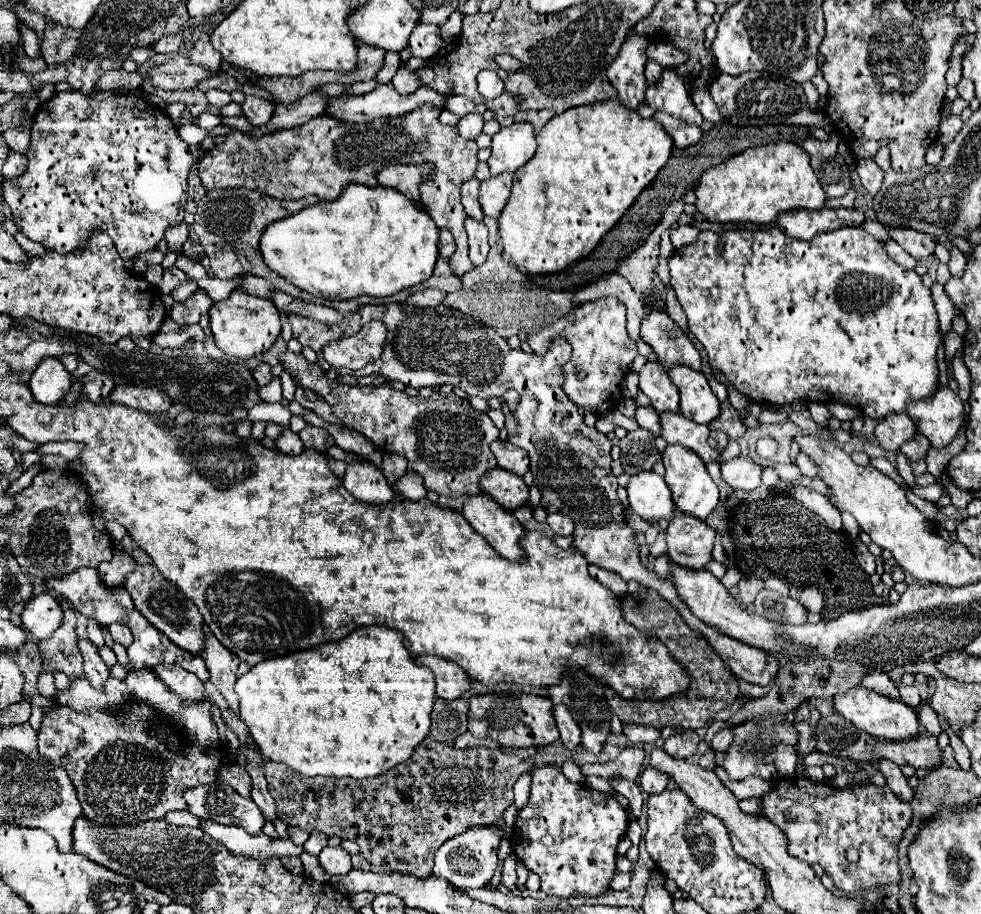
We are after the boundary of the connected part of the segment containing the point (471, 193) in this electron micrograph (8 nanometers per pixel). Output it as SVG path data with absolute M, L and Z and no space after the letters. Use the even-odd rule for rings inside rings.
M476 178L468 180L464 186L462 186L462 204L466 208L466 214L474 220L480 220L484 218L482 214L482 208L480 208L480 202L478 202L478 188L480 188L480 182Z

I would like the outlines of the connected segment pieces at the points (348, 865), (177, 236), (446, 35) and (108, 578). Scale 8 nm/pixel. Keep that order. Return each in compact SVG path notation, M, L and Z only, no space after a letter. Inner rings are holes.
M326 846L322 852L320 852L320 864L322 868L330 874L330 876L342 876L346 872L352 870L352 862L350 862L350 854L342 848L342 846Z
M180 222L180 224L176 224L174 228L168 228L166 240L168 240L170 250L182 252L182 244L188 240L188 228L190 228L190 226L188 226L186 222Z
M452 12L450 18L440 26L440 36L446 42L452 42L460 34L460 26L462 26L462 14L460 12Z
M114 550L114 558L110 562L100 564L98 572L102 582L106 582L108 586L122 586L126 574L132 572L132 568L134 568L134 560L130 558L130 554Z

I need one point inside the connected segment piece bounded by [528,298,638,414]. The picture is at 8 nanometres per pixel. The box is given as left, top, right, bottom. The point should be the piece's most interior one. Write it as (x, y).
(601, 347)

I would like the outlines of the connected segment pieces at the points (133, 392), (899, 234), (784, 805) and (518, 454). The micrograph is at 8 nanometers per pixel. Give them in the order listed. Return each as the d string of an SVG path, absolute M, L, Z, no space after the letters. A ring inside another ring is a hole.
M116 386L110 392L110 402L114 404L124 404L134 410L142 410L148 414L164 414L170 406L172 400L164 396L158 388L138 388L138 386Z
M896 228L896 232L890 232L890 236L916 260L926 260L934 254L936 242L928 234L908 232L908 228Z
M792 774L782 778L772 786L772 790L762 798L764 816L770 818L788 838L788 852L804 860L806 864L820 864L824 872L834 880L836 888L848 896L860 894L868 888L882 884L898 884L898 842L902 832L912 820L912 808L908 802L900 800L888 786L858 786L858 788L832 788L824 782L808 780L804 774Z
M496 440L496 442L492 442L492 452L494 452L500 468L514 472L518 476L524 476L528 472L530 460L528 460L528 454L522 448L516 448L510 442Z

